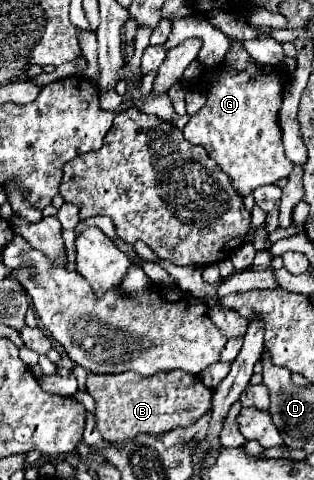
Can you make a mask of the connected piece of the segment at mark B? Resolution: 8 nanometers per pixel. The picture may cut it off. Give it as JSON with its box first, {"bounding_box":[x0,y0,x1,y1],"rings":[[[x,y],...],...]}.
{"bounding_box":[85,370,211,442],"rings":[[[183,370],[157,372],[153,376],[139,376],[135,372],[89,374],[85,388],[97,404],[97,428],[109,442],[127,440],[143,432],[157,436],[175,428],[191,426],[211,406],[211,390],[199,380],[199,376]]]}

